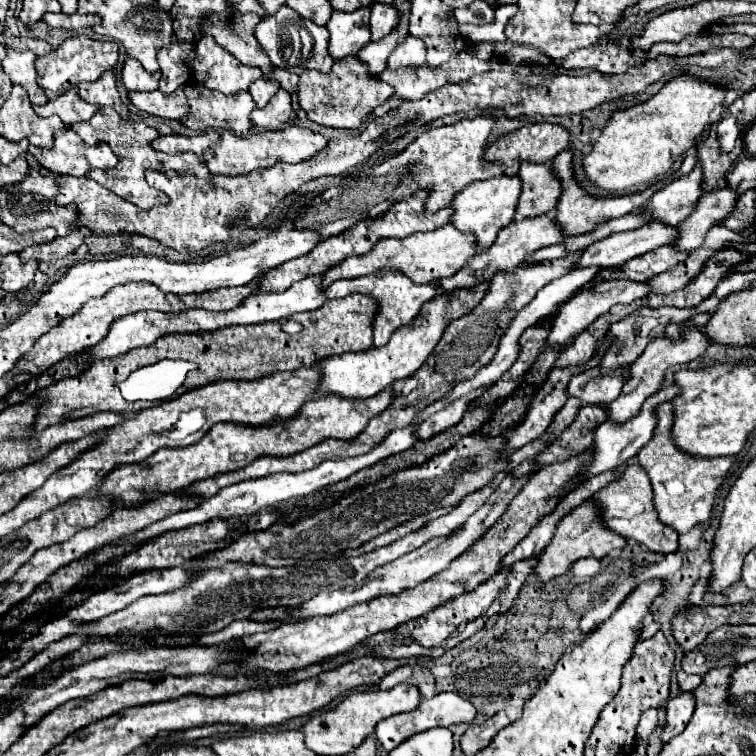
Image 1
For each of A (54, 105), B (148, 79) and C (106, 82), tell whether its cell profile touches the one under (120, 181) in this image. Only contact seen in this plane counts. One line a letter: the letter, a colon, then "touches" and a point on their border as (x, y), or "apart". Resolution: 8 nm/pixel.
A: touches (88, 119)
B: apart
C: touches (115, 111)

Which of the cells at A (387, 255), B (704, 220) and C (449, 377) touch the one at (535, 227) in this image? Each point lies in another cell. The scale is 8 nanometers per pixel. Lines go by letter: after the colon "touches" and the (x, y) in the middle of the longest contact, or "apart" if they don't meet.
A: touches (460, 269)
B: apart
C: touches (504, 271)

